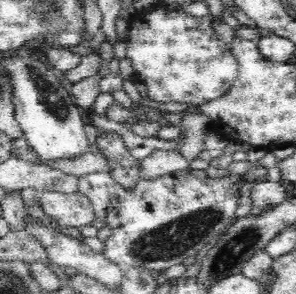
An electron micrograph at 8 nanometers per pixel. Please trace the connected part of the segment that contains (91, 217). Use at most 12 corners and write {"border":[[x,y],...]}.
{"border":[[38,192],[45,215],[60,226],[92,226],[92,201],[72,194]]}

